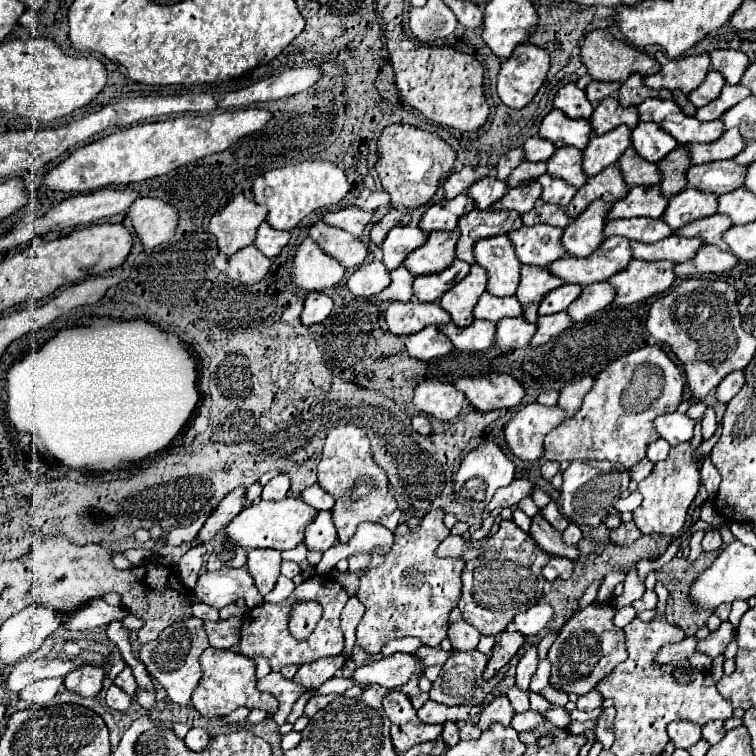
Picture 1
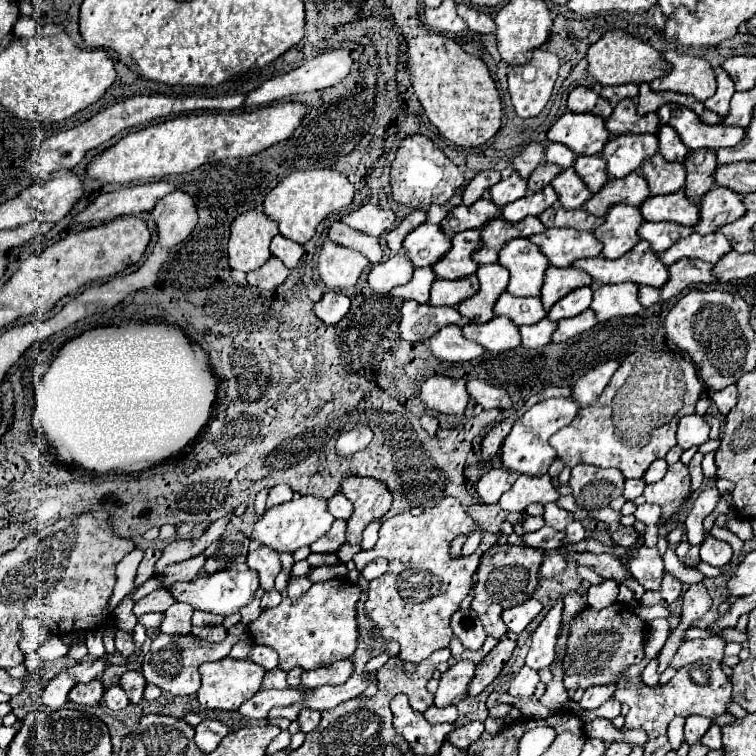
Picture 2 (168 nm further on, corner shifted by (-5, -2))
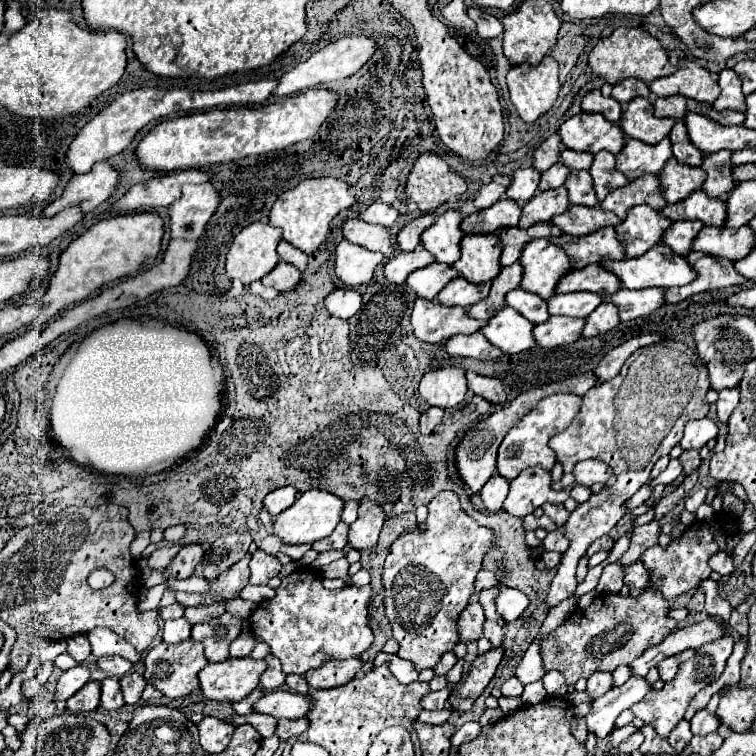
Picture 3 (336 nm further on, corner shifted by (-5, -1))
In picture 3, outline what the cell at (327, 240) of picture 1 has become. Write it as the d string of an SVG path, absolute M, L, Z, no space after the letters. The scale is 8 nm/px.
M352 218L342 224L342 234L352 244L358 244L372 252L380 252L384 254L384 258L390 258L394 254L394 244L384 226L364 224L360 218Z

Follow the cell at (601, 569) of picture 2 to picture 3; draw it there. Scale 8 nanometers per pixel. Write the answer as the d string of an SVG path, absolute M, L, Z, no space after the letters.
M642 562L624 566L624 584L628 588L648 588L648 570Z

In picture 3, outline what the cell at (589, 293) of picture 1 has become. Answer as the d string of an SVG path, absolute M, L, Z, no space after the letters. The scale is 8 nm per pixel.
M620 288L610 296L602 296L602 302L610 302L618 308L620 320L628 322L640 316L646 316L654 312L658 306L662 306L662 288L644 288L644 290L628 290Z

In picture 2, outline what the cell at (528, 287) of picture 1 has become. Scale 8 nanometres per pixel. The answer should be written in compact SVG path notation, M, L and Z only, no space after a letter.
M550 267L546 271L546 281L542 287L542 305L546 311L550 311L550 307L562 299L564 295L568 295L570 291L578 289L578 287L592 287L594 281L592 277L588 277L588 273L584 273L582 269L576 267Z

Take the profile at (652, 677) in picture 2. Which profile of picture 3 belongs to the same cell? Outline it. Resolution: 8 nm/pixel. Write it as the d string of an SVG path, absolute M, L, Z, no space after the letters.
M632 676L626 684L616 686L604 696L596 698L590 704L590 712L584 716L588 730L592 730L598 738L606 738L612 732L618 714L640 702L650 690L652 686L646 682L646 678Z

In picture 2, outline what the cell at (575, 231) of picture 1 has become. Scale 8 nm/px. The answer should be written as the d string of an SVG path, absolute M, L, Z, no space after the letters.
M624 203L610 207L608 215L604 217L604 223L600 225L600 229L594 231L594 235L604 245L602 255L608 259L618 259L626 255L640 241L638 229L642 223L644 217L638 207Z

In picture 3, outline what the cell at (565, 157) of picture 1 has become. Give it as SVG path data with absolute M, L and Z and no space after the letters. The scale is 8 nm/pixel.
M598 152L594 154L594 162L590 166L590 176L594 180L594 190L598 200L604 200L604 196L628 182L628 178L614 168L616 158L610 152Z

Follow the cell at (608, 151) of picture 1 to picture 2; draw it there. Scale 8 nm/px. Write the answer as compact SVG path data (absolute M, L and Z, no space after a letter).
M624 133L610 139L602 151L602 157L608 161L608 175L622 179L624 175L638 171L648 157L658 153L656 135L634 135Z

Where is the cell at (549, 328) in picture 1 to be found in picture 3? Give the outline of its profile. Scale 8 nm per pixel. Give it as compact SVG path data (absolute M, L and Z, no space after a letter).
M600 304L592 316L586 318L586 324L582 328L582 336L584 338L590 338L590 336L598 336L598 334L604 334L608 330L612 330L616 324L618 324L618 312L616 312L616 306L614 304Z

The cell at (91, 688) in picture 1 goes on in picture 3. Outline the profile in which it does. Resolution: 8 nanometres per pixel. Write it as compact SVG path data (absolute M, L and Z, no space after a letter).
M94 680L84 684L80 692L76 692L66 700L70 712L92 712L98 708L98 704L100 704L100 682Z

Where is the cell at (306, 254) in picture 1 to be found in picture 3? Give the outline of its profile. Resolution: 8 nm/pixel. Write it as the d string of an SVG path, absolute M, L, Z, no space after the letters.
M342 240L336 246L334 272L342 284L360 286L372 278L376 266L382 260L384 260L384 256L380 256L378 252L370 252L366 248L360 248L358 244Z

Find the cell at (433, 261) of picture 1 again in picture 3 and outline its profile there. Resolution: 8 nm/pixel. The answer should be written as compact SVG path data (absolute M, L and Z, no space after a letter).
M472 234L460 242L462 256L452 268L468 282L488 282L500 272L500 240L496 234Z

